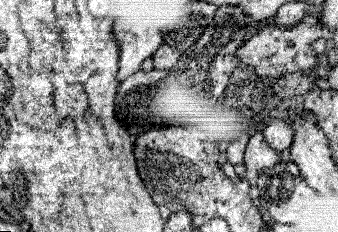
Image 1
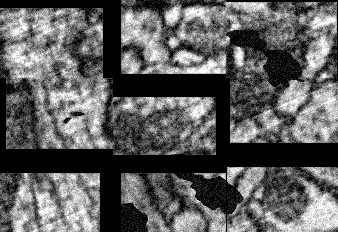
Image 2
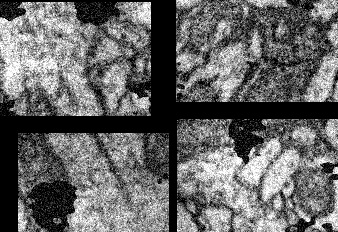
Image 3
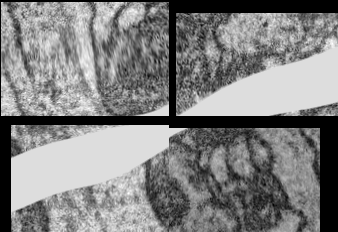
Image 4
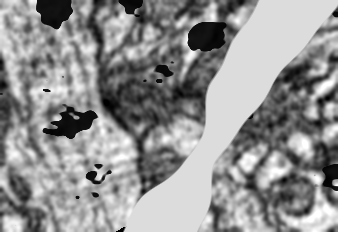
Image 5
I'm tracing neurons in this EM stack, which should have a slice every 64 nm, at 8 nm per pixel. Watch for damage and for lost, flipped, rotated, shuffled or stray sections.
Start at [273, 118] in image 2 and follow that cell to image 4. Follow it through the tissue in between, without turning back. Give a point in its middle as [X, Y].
[261, 153]

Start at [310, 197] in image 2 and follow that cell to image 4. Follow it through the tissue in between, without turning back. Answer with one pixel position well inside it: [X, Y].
[275, 226]

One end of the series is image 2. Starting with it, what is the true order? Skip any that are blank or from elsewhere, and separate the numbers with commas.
2, 3, 5, 1, 4

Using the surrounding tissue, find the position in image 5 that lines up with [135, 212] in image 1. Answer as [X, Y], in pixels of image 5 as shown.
[119, 188]

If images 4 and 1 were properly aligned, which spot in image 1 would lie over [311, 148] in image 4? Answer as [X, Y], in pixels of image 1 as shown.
[329, 136]

